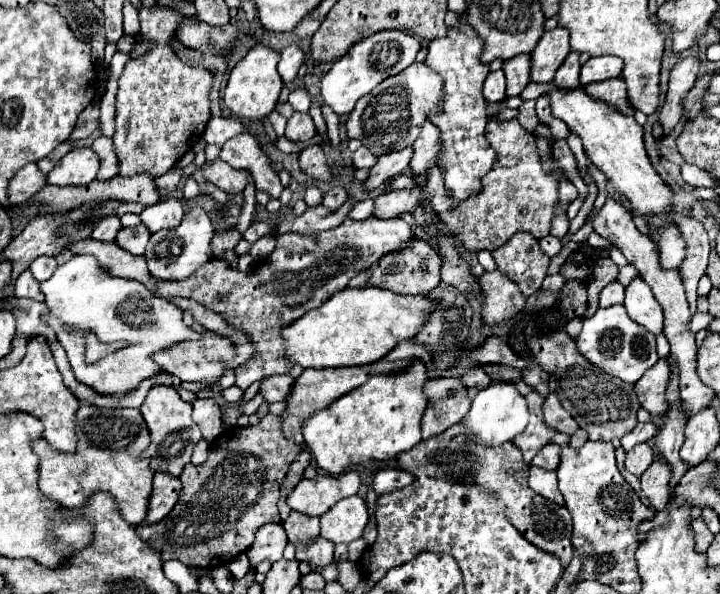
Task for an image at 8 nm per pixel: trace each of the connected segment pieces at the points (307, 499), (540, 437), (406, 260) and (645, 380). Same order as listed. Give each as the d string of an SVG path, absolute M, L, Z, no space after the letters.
M358 471L342 473L340 477L318 473L314 479L302 479L288 497L288 505L292 511L322 517L332 505L340 499L352 497L358 493L360 475Z
M536 391L526 395L526 401L528 405L532 407L530 409L530 421L528 421L528 427L524 429L524 433L516 435L512 441L522 449L524 453L524 463L530 465L534 455L550 443L550 439L554 437L556 429L550 429L546 423L544 423L544 415L542 415L542 403L544 403L544 397L538 395Z
M412 237L412 241L396 253L388 253L386 257L378 259L372 267L362 271L358 277L350 281L350 287L380 287L394 293L420 293L426 295L440 283L440 267L442 259L436 249L432 249L426 241Z
M660 359L640 381L636 381L636 395L644 409L648 409L652 415L664 415L668 411L666 401L666 387L670 381L670 363L666 359Z

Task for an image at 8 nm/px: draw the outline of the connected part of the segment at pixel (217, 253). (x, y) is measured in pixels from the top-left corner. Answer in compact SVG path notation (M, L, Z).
M234 229L232 233L228 233L228 231L218 231L216 235L214 235L214 239L212 239L212 255L218 259L218 257L222 257L226 251L232 251L236 245L238 245L238 241L242 239L242 235Z

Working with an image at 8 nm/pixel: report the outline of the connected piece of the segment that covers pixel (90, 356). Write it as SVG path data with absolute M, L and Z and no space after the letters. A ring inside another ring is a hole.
M88 335L88 341L86 341L86 359L92 363L92 361L98 361L100 357L106 357L108 353L116 351L122 343L116 343L116 345L104 345L100 341L96 341L96 337Z

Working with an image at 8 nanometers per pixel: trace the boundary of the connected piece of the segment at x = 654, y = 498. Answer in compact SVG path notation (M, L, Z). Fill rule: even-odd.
M656 457L654 463L650 465L650 469L646 469L642 479L640 479L642 481L642 491L650 499L652 507L656 511L664 511L666 505L668 505L670 477L672 477L670 465L662 457Z

